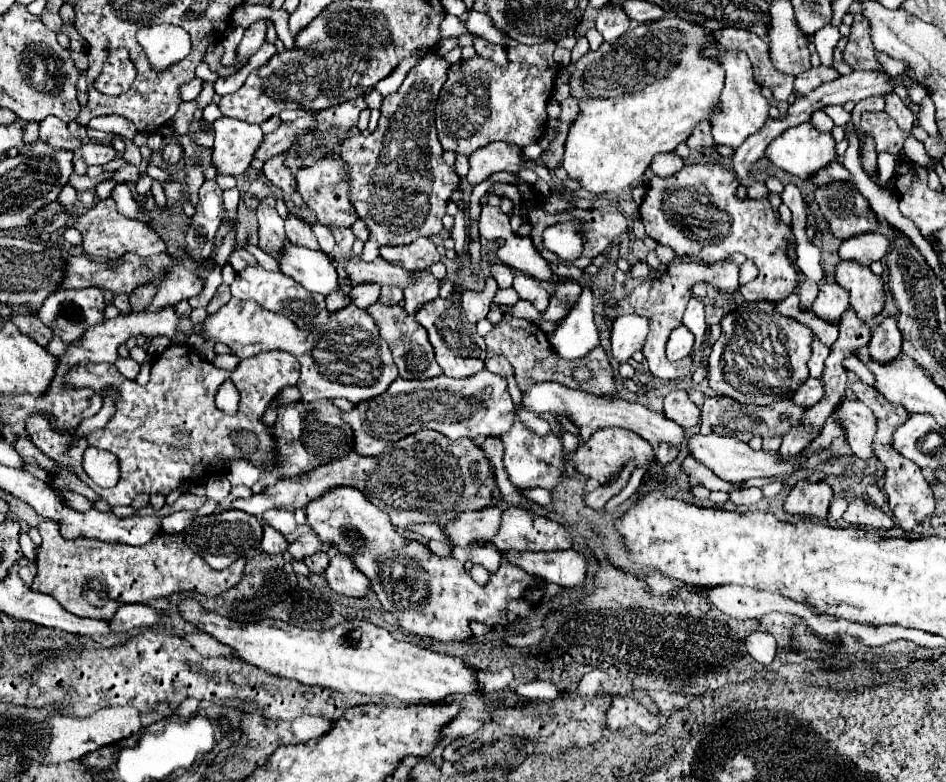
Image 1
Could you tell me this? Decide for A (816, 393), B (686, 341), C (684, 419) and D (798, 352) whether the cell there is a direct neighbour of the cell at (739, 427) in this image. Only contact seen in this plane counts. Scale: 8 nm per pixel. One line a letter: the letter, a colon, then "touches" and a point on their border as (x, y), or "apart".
A: touches (798, 403)
B: apart
C: touches (700, 416)
D: touches (751, 403)

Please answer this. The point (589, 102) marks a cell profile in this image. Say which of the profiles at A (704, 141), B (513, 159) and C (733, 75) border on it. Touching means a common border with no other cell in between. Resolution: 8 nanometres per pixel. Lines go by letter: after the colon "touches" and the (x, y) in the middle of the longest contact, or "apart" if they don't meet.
A: touches (694, 127)
B: apart
C: touches (723, 73)

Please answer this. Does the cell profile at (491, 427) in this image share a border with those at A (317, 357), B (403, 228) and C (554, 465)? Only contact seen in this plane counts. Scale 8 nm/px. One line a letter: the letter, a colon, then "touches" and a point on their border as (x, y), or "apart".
A: touches (379, 394)
B: apart
C: touches (510, 427)

